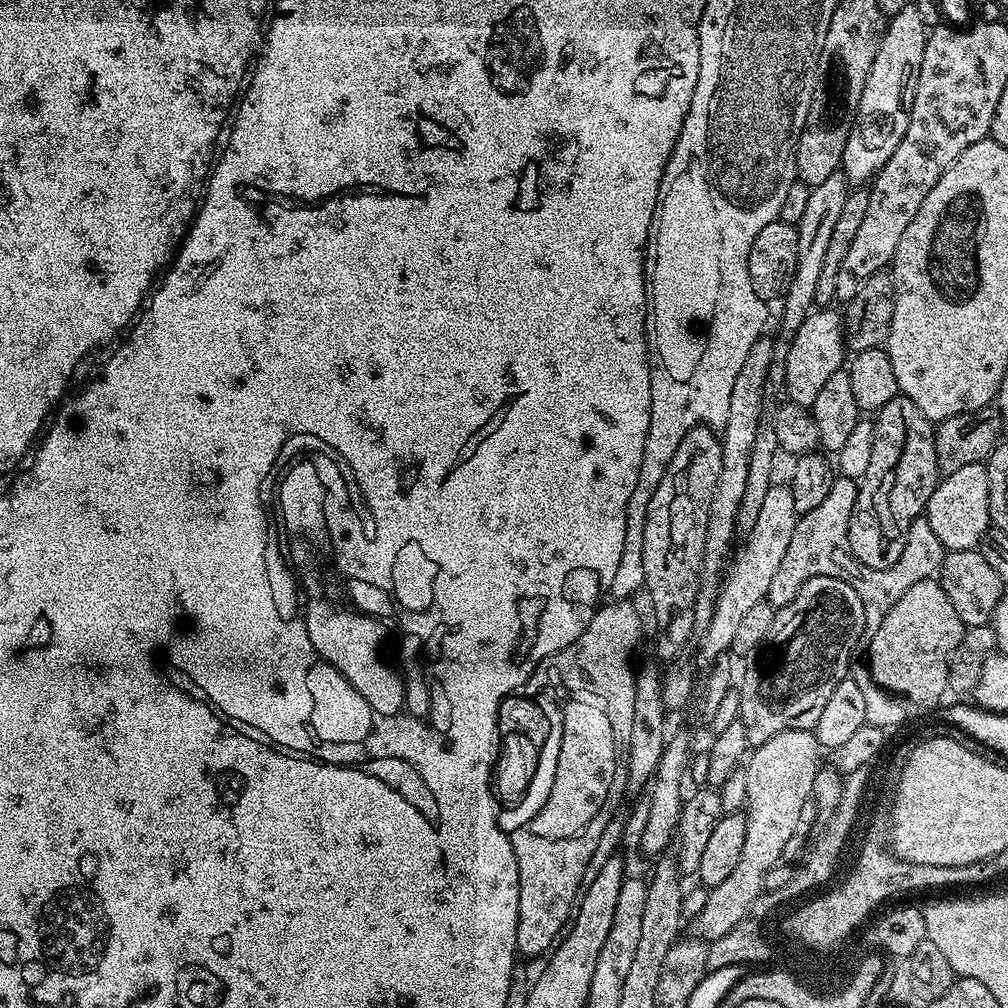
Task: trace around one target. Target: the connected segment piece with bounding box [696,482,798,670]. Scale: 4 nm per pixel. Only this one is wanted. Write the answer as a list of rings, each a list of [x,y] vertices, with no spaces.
[[[773,482],[769,486],[766,498],[758,511],[758,518],[752,529],[743,537],[744,545],[736,552],[736,561],[727,567],[726,579],[716,596],[716,605],[712,611],[710,626],[703,633],[704,641],[700,644],[700,653],[696,656],[696,664],[701,670],[717,663],[725,651],[731,649],[734,634],[742,623],[742,617],[758,602],[767,600],[770,581],[778,574],[778,566],[782,566],[782,558],[786,558],[786,549],[790,546],[790,538],[794,535],[794,526],[798,513],[794,510],[794,494],[787,483]]]

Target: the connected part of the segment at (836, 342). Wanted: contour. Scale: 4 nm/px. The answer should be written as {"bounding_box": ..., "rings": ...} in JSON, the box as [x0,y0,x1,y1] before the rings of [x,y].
{"bounding_box":[783,310,846,409],"rings":[[[813,310],[798,326],[794,334],[793,344],[790,346],[789,357],[785,362],[785,380],[783,391],[787,399],[793,404],[811,409],[814,398],[822,391],[826,378],[830,374],[841,371],[846,364],[846,345],[844,343],[844,324],[839,311]]]}

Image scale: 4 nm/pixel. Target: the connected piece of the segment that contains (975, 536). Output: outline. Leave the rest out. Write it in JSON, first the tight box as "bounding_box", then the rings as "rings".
{"bounding_box":[926,464,992,552],"rings":[[[975,464],[947,473],[937,483],[934,494],[930,494],[926,518],[930,522],[930,530],[934,530],[938,542],[942,542],[948,552],[979,549],[982,538],[992,524],[987,467],[984,464]]]}

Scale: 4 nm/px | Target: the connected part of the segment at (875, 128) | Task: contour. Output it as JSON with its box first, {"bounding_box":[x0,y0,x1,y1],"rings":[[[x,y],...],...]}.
{"bounding_box":[840,6,929,186],"rings":[[[909,6],[891,13],[884,29],[884,37],[878,46],[878,55],[874,57],[874,66],[870,66],[870,75],[866,77],[866,86],[862,90],[862,102],[858,106],[856,115],[852,121],[850,138],[846,138],[846,150],[842,154],[840,167],[844,179],[849,185],[864,186],[871,181],[873,176],[886,166],[890,154],[898,150],[898,142],[906,134],[908,125],[908,108],[906,107],[906,88],[904,92],[904,79],[915,77],[917,70],[922,66],[922,54],[928,41],[929,29],[922,22],[922,14],[914,6]]]}

